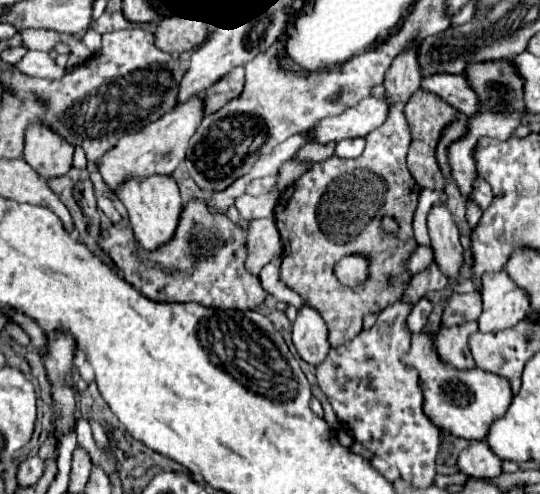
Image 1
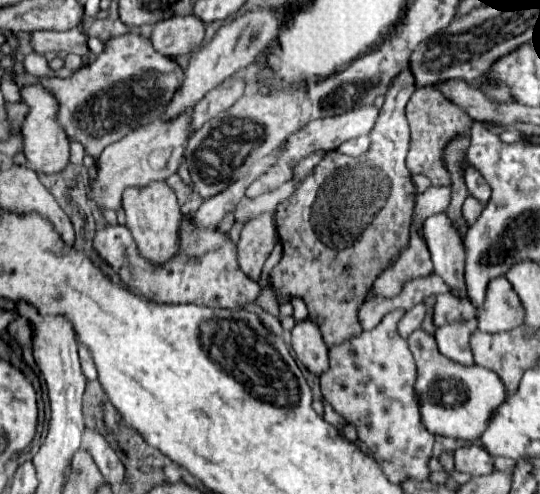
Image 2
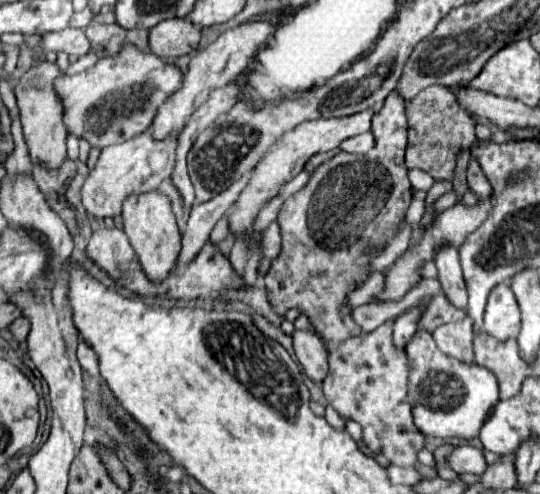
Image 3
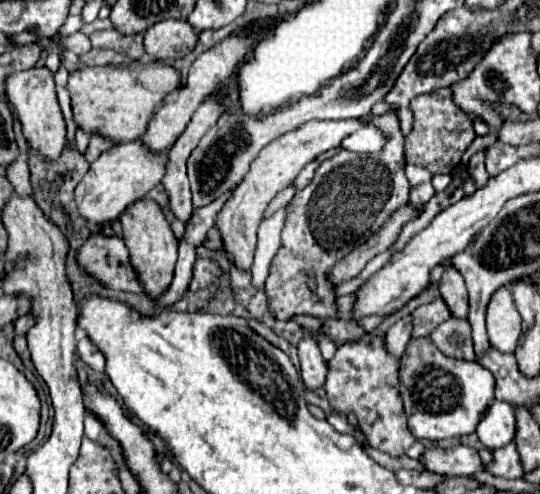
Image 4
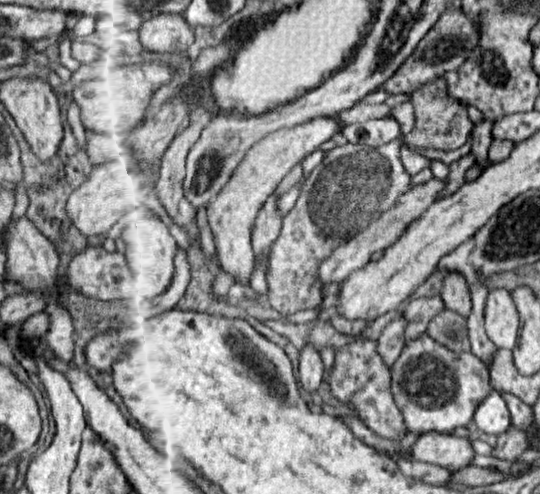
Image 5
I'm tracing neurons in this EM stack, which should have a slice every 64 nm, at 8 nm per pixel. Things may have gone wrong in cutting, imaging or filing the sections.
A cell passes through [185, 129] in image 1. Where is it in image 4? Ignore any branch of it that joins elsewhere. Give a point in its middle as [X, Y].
[126, 173]

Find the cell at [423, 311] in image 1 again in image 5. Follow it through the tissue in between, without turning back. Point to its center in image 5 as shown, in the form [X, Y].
[391, 343]

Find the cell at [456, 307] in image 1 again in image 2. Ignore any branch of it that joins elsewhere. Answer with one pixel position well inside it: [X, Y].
[450, 309]

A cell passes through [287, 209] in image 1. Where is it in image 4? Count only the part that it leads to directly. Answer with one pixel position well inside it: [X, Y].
[350, 199]

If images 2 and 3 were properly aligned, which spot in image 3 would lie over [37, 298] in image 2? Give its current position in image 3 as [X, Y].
[37, 298]

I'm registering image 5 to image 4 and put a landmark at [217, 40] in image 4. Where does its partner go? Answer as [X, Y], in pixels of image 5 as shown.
[217, 33]

